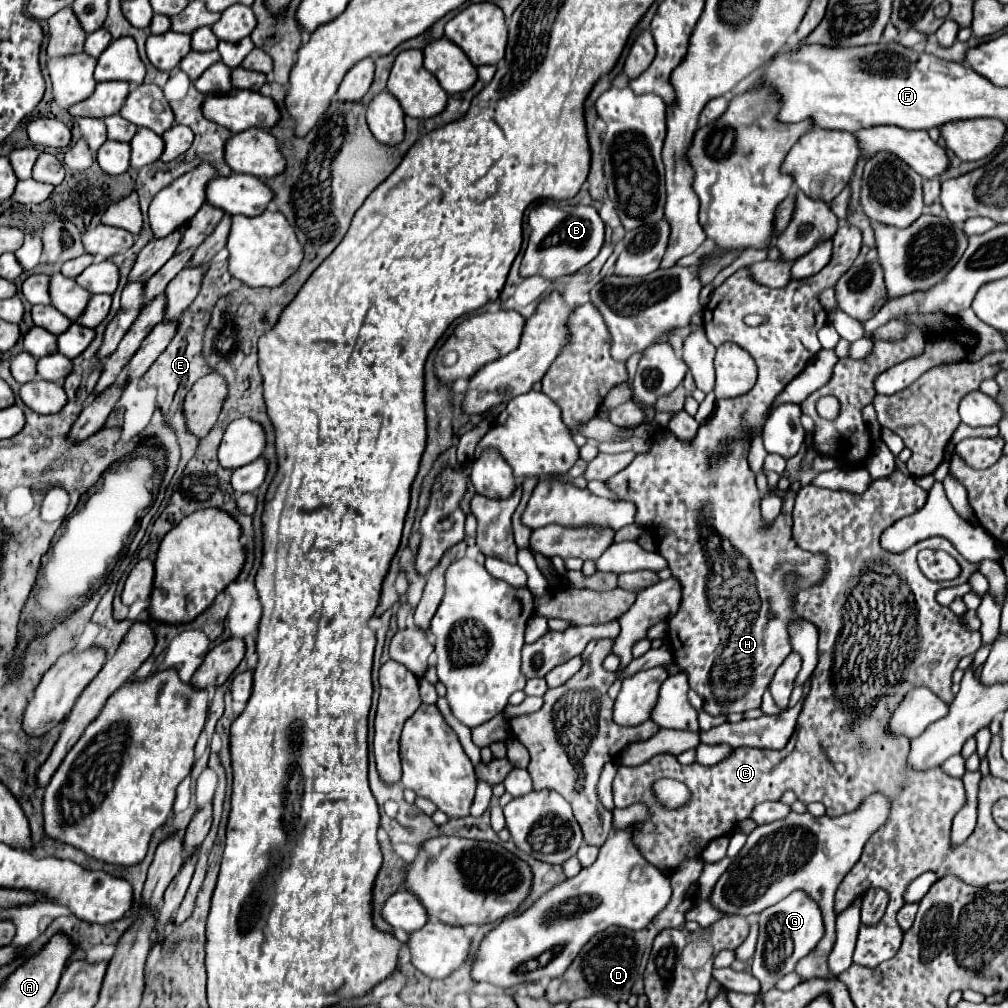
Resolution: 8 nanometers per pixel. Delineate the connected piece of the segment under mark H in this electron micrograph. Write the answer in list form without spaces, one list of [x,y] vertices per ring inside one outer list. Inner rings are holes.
[[[845,225],[839,227],[833,235],[833,255],[831,261],[815,275],[805,279],[791,279],[781,289],[769,289],[757,283],[747,267],[735,271],[723,285],[715,287],[711,301],[703,309],[703,325],[707,337],[713,345],[723,341],[733,341],[741,345],[757,363],[759,381],[755,387],[733,399],[719,399],[715,403],[713,415],[701,423],[697,435],[691,441],[679,441],[671,431],[661,439],[653,441],[647,453],[635,455],[633,463],[605,481],[605,487],[623,501],[631,501],[637,507],[635,525],[645,529],[655,529],[659,539],[657,551],[669,561],[671,573],[683,585],[683,601],[675,617],[669,619],[669,639],[675,653],[675,663],[689,673],[691,689],[703,697],[703,711],[707,713],[745,713],[761,705],[765,687],[769,685],[773,673],[791,653],[789,639],[785,635],[785,623],[793,617],[789,609],[789,595],[783,589],[783,575],[787,571],[801,573],[799,587],[807,589],[827,575],[827,557],[823,553],[801,551],[791,541],[791,517],[779,515],[769,529],[763,529],[759,519],[761,493],[755,487],[755,475],[747,465],[747,453],[751,447],[753,433],[763,431],[763,425],[769,417],[771,405],[785,385],[799,375],[807,361],[821,351],[817,341],[817,331],[827,323],[827,311],[819,303],[819,293],[835,283],[851,269],[855,257],[861,249],[861,231],[857,227]],[[749,313],[765,315],[767,321],[759,327],[747,327],[743,317]],[[749,567],[757,583],[749,583]],[[717,633],[717,649],[711,653],[711,635]]]

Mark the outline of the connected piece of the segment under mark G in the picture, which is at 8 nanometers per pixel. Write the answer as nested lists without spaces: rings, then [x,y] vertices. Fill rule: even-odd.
[[[797,889],[783,901],[767,907],[759,915],[759,941],[753,955],[753,975],[761,981],[759,997],[762,997],[765,991],[773,989],[779,977],[791,973],[795,969],[795,963],[821,941],[823,933],[825,925],[819,903],[811,899],[805,891]]]

